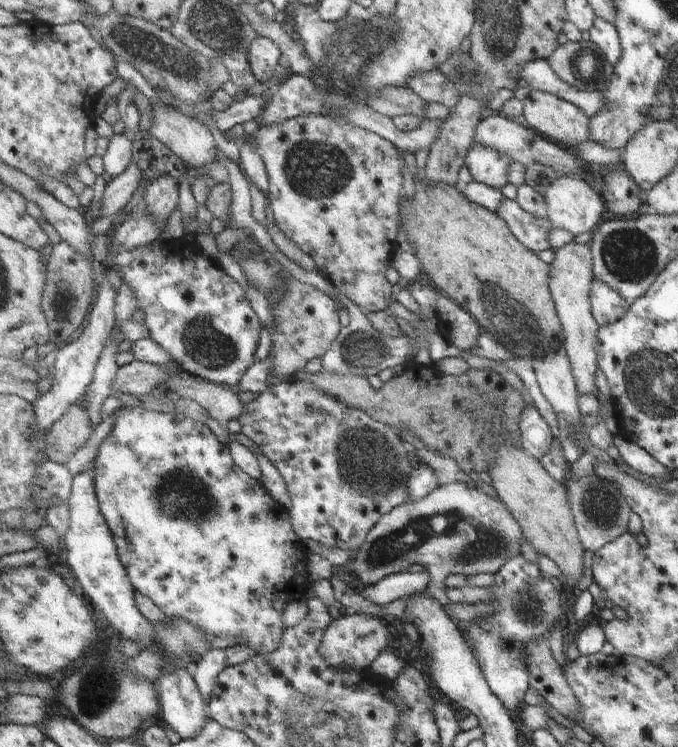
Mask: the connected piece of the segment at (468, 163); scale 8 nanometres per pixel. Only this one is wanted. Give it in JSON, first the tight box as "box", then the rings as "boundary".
{"box":[465,144,511,188],"boundary":[[[473,144],[465,159],[465,166],[470,171],[473,180],[489,188],[500,188],[507,184],[509,164],[511,160],[507,156],[499,156],[495,150],[485,148],[481,144]]]}

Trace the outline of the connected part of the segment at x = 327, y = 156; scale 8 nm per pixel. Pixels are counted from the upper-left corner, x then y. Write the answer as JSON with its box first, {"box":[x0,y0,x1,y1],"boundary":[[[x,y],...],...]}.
{"box":[244,114,405,313],"boundary":[[[316,114],[293,118],[293,120],[285,120],[285,122],[271,124],[271,126],[259,126],[253,134],[246,134],[244,138],[249,138],[255,146],[259,146],[259,154],[261,154],[261,158],[265,162],[265,168],[267,168],[270,178],[269,192],[267,195],[277,227],[302,252],[311,256],[316,264],[318,274],[333,284],[349,300],[355,302],[359,308],[367,310],[367,313],[387,311],[389,304],[392,302],[393,292],[391,292],[392,284],[387,278],[386,272],[392,266],[393,253],[396,248],[395,238],[399,234],[400,223],[402,222],[401,198],[403,198],[403,182],[405,182],[405,174],[401,172],[401,166],[399,166],[399,160],[403,158],[402,150],[395,143],[383,138],[382,135],[376,132],[354,124],[331,120],[329,117]]]}

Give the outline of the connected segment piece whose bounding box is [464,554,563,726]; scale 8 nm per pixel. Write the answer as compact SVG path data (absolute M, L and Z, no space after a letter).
M522 554L507 558L503 566L492 575L493 584L488 587L491 590L489 604L495 608L495 612L487 615L483 622L469 622L464 638L475 654L477 668L482 670L490 691L505 707L511 722L517 726L529 678L523 662L523 646L537 638L546 638L547 632L555 628L563 601L562 584L544 575L539 567Z

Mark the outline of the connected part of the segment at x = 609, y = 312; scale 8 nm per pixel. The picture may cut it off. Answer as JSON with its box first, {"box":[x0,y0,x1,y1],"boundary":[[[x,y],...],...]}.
{"box":[589,277,631,326],"boundary":[[[595,277],[589,284],[589,304],[597,326],[605,326],[621,320],[621,316],[627,312],[627,307],[631,306],[631,303],[625,302],[619,294],[608,286],[603,286]]]}

